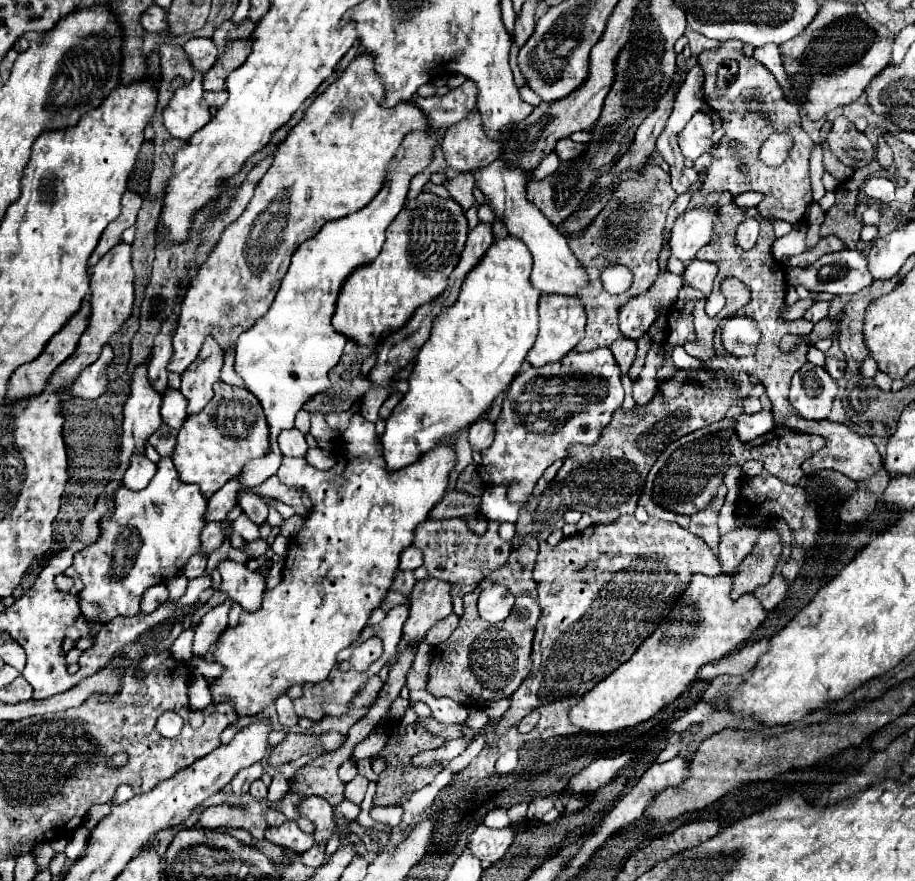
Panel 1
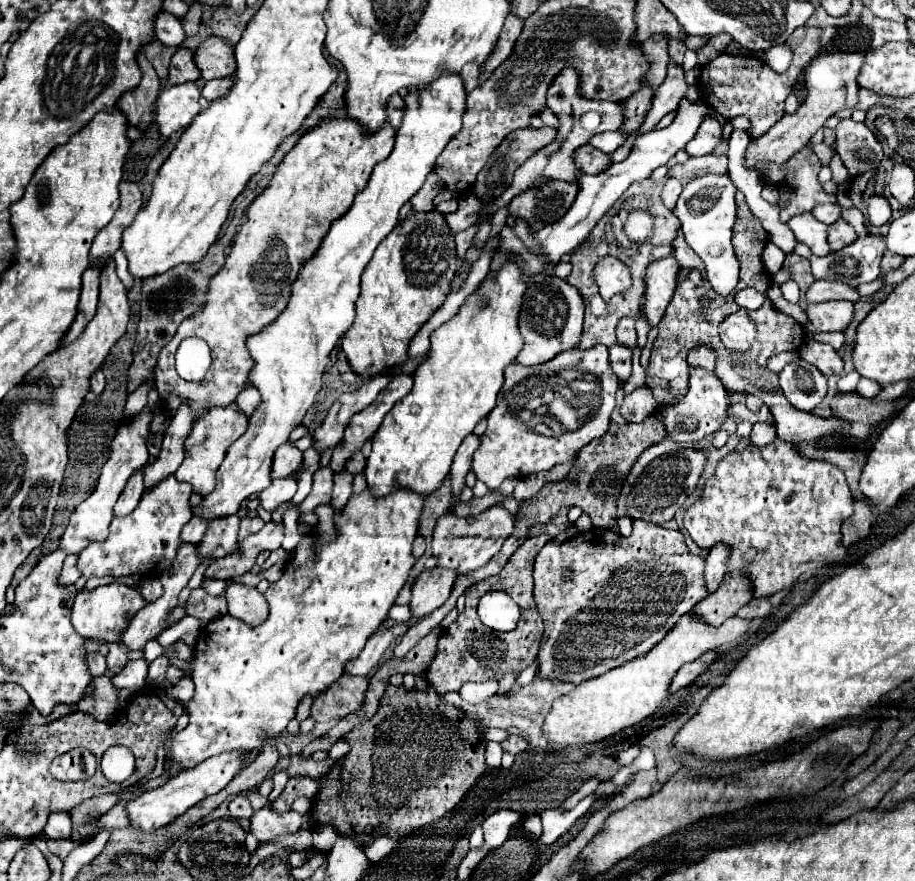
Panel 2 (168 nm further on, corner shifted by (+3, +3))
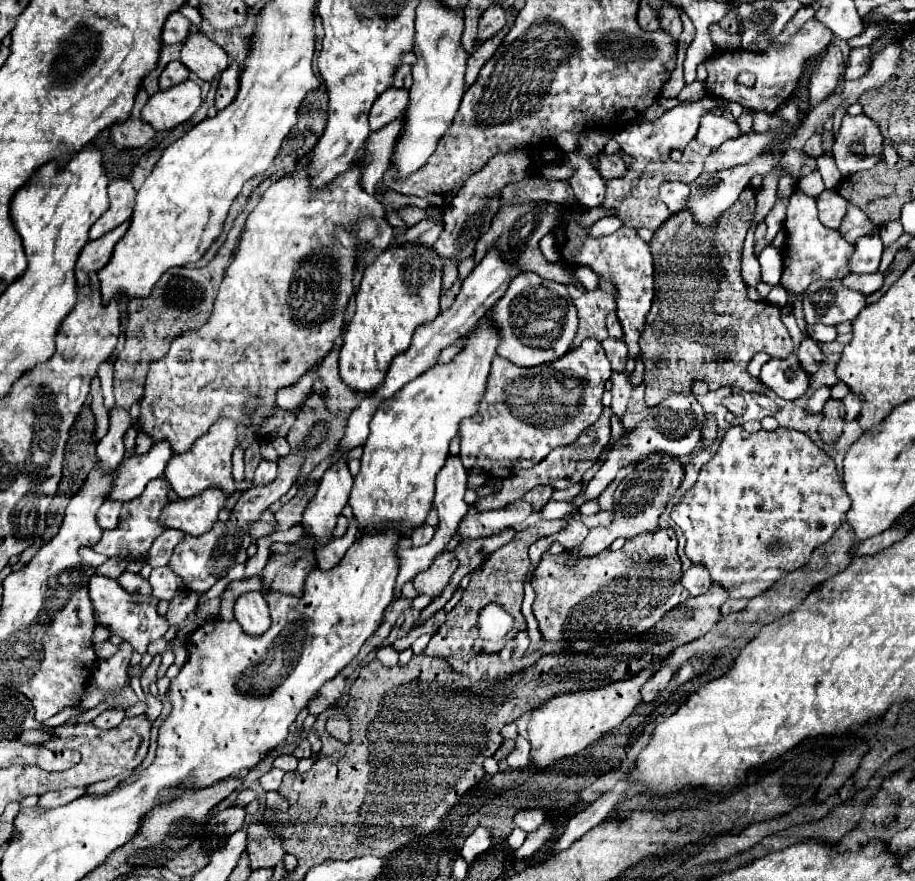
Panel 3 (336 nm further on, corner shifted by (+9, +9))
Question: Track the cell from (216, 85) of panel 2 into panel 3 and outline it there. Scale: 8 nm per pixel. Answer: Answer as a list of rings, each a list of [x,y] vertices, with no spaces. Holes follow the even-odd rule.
[[[231,63],[219,77],[219,85],[217,85],[217,93],[215,93],[215,107],[223,109],[227,107],[237,93],[237,83],[239,81],[239,65]]]

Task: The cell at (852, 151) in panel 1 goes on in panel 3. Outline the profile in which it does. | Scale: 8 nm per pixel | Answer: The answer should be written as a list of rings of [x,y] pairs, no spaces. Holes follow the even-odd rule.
[[[845,115],[833,145],[833,159],[843,177],[871,169],[881,159],[883,137],[867,115]]]

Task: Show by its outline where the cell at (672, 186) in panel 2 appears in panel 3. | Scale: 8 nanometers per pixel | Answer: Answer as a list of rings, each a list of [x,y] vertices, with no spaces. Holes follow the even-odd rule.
[[[665,181],[659,187],[659,195],[661,195],[661,201],[669,207],[669,211],[677,213],[677,211],[685,209],[687,185],[679,183],[679,181]]]

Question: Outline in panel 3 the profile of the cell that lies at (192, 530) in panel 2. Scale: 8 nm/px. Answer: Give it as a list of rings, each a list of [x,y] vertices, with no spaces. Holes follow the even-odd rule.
[[[165,529],[163,535],[159,535],[159,539],[151,545],[149,549],[149,565],[151,567],[163,567],[169,563],[173,547],[185,537],[183,531],[173,531],[173,529]]]

